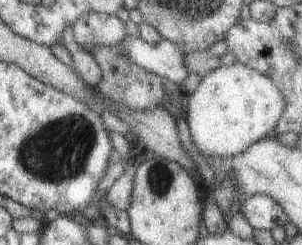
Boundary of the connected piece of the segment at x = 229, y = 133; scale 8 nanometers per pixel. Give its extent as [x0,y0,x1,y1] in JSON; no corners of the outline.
[183,62,285,163]

